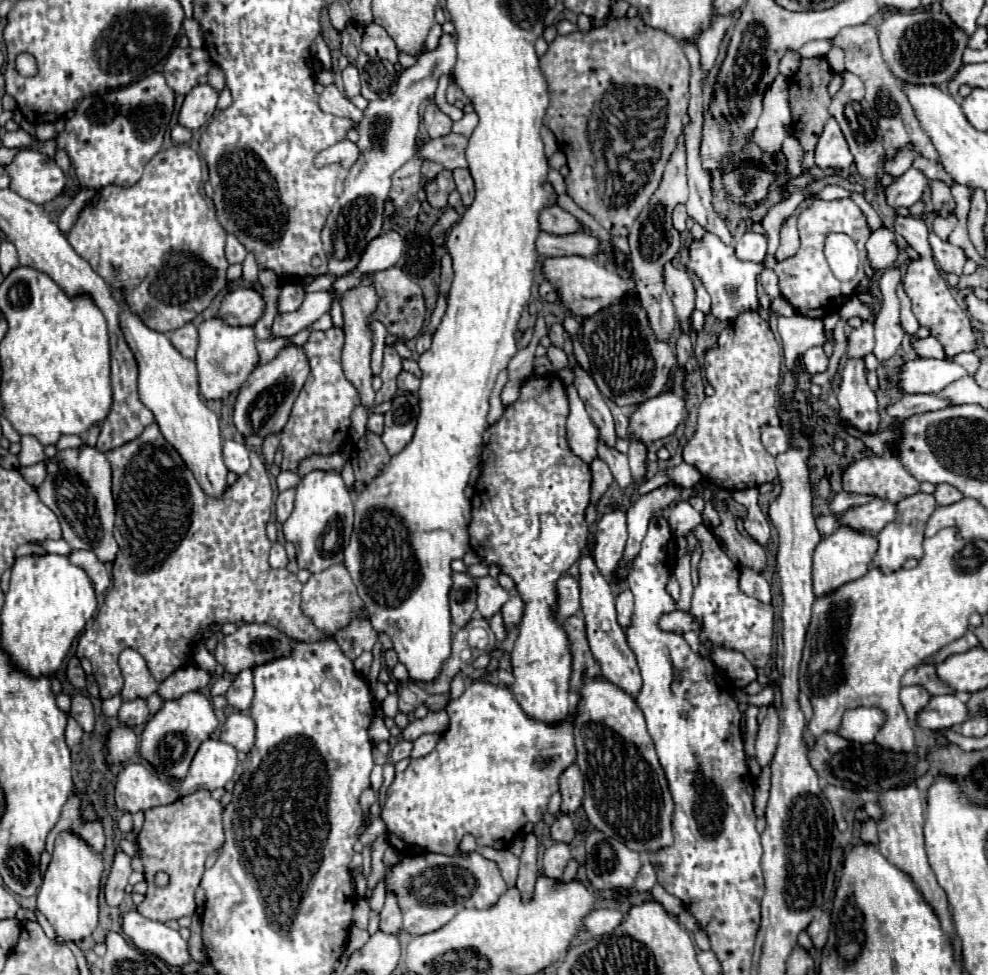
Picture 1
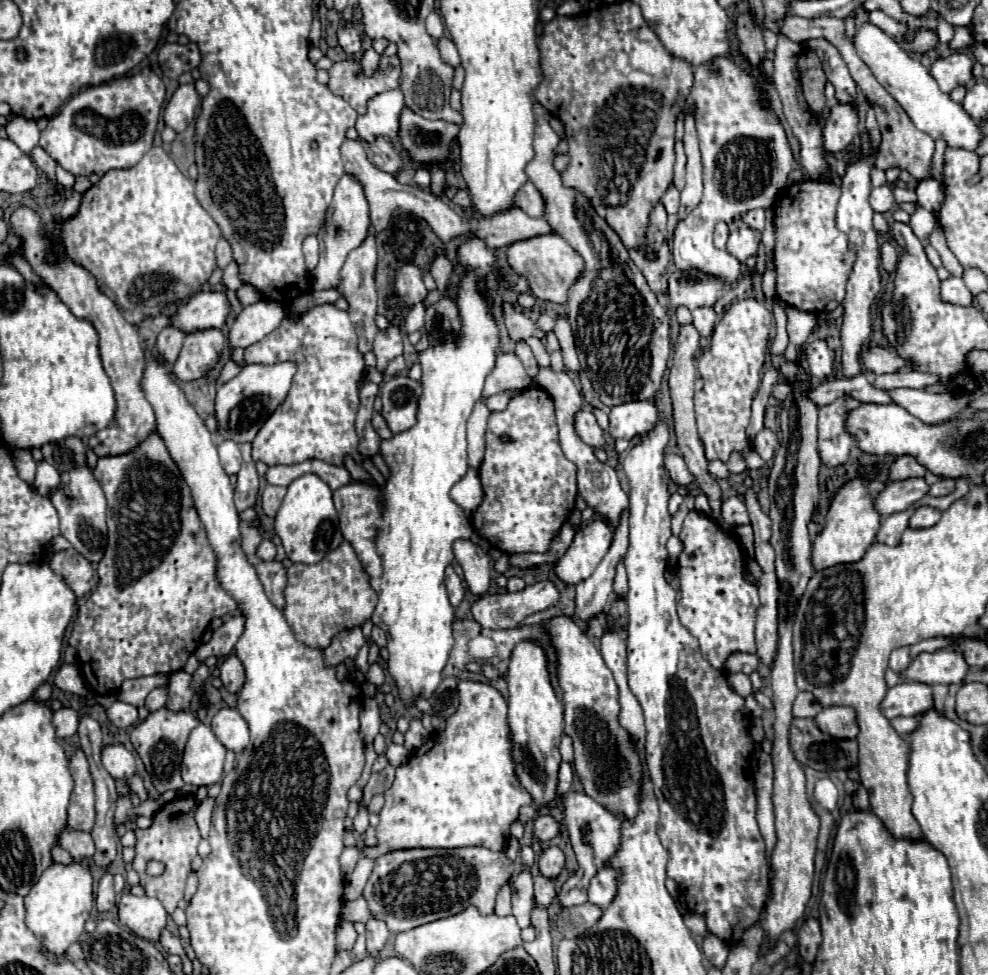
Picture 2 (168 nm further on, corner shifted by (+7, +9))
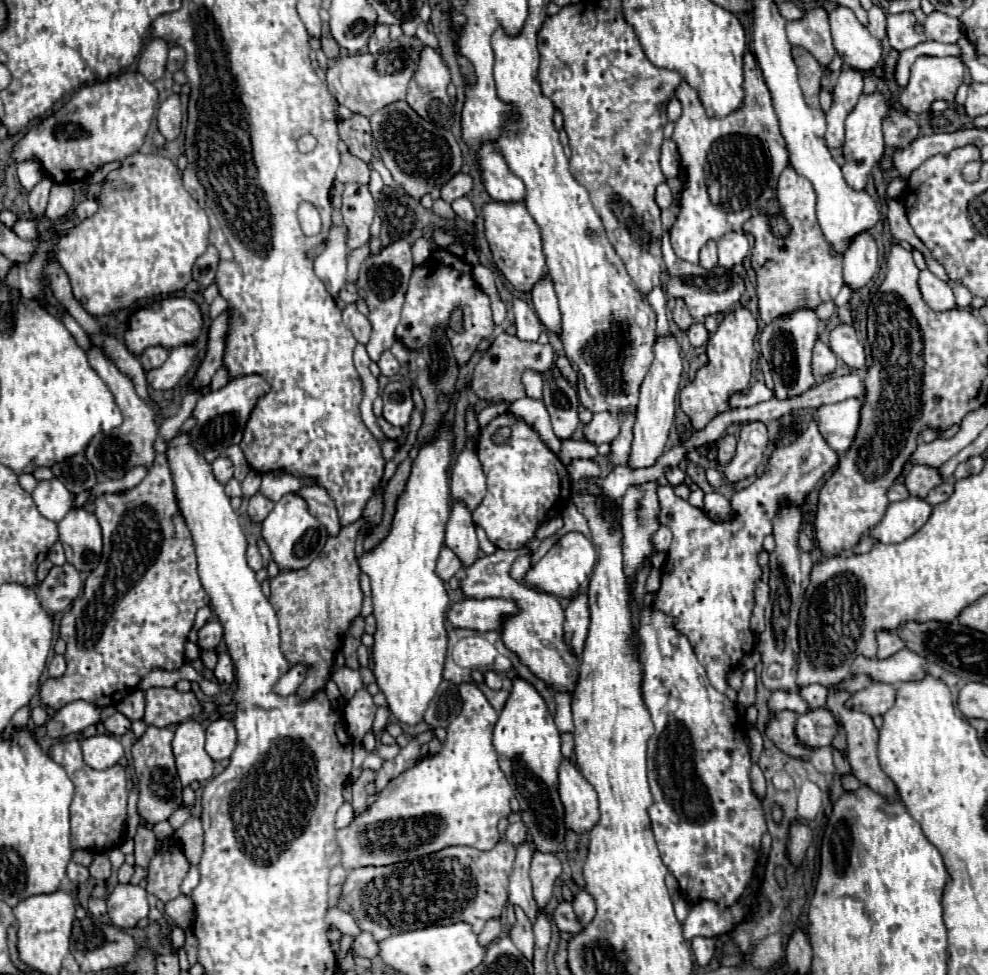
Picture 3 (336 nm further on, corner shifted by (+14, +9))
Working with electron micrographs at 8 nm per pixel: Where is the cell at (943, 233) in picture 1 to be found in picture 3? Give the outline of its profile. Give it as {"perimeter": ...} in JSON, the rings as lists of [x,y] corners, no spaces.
{"perimeter":[[[949,280],[949,286],[951,286],[951,290],[953,290],[953,294],[955,294],[955,298],[957,298],[957,306],[959,308],[969,308],[969,304],[971,304],[971,292],[963,286],[963,284],[959,284],[957,280]]]}

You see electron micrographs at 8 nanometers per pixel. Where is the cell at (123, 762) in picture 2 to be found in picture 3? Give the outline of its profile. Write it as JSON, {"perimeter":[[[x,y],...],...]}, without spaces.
{"perimeter":[[[111,734],[91,736],[89,740],[81,740],[81,750],[85,762],[95,770],[107,770],[115,766],[123,756],[121,742]]]}

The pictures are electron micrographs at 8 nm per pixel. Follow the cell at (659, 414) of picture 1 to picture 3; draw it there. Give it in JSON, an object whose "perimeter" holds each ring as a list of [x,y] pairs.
{"perimeter":[[[599,412],[593,414],[593,420],[585,424],[585,438],[593,444],[603,444],[603,442],[613,442],[619,436],[621,430],[621,420],[613,412]]]}

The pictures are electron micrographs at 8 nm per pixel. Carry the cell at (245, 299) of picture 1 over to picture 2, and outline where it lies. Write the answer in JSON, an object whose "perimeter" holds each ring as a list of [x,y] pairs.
{"perimeter":[[[198,292],[182,304],[172,316],[172,324],[180,332],[196,332],[196,328],[222,328],[230,314],[230,304],[224,292]]]}

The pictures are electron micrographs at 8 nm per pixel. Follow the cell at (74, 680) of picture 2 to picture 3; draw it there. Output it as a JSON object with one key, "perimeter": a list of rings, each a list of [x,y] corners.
{"perimeter":[[[55,654],[55,656],[51,658],[49,666],[47,666],[47,672],[49,672],[49,676],[51,676],[51,678],[59,678],[59,676],[65,672],[65,658]]]}

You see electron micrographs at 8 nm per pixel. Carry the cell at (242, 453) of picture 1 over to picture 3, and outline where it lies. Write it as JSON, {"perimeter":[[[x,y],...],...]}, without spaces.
{"perimeter":[[[219,456],[217,460],[213,460],[213,462],[211,462],[211,468],[213,468],[215,478],[217,478],[221,484],[225,484],[225,482],[233,476],[233,464],[231,464],[231,460],[225,458],[225,456]]]}

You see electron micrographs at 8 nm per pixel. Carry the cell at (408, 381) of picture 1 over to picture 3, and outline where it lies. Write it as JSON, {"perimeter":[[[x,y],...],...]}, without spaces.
{"perimeter":[[[391,350],[383,352],[377,364],[379,364],[379,368],[381,368],[381,374],[383,374],[383,376],[389,376],[389,378],[395,376],[401,367],[399,362],[397,362],[397,358],[391,354]]]}

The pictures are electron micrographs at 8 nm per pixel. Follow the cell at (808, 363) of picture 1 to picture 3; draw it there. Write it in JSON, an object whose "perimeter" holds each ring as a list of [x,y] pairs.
{"perimeter":[[[821,340],[815,342],[813,346],[813,376],[815,378],[825,378],[829,374],[833,374],[837,364],[837,358],[833,354],[833,350],[829,346],[825,346]]]}

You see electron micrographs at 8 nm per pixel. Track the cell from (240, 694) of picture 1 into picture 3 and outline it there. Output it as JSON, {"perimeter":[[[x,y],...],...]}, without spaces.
{"perimeter":[[[221,652],[219,654],[219,662],[215,666],[215,678],[221,682],[221,684],[231,684],[235,680],[235,668],[233,668],[233,662],[231,662],[231,656],[227,652]]]}

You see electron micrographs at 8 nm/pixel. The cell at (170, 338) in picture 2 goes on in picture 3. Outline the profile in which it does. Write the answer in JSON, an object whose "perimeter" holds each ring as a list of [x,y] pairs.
{"perimeter":[[[149,346],[139,356],[139,360],[141,360],[141,364],[143,364],[145,370],[153,370],[153,368],[159,368],[167,360],[167,356],[169,356],[167,348],[163,348],[163,346]]]}

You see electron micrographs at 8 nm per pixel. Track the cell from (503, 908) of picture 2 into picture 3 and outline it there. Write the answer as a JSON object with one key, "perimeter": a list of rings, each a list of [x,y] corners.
{"perimeter":[[[491,918],[491,920],[485,924],[483,932],[479,934],[479,942],[481,942],[483,946],[487,946],[487,944],[491,944],[493,940],[497,940],[499,936],[501,936],[501,920],[499,920],[499,918]]]}

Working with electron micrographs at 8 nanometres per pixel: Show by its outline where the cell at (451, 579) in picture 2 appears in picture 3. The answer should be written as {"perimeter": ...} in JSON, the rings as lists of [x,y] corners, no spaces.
{"perimeter":[[[443,546],[441,548],[441,554],[437,558],[437,576],[443,580],[443,582],[449,582],[449,578],[461,568],[461,560],[447,548]]]}

